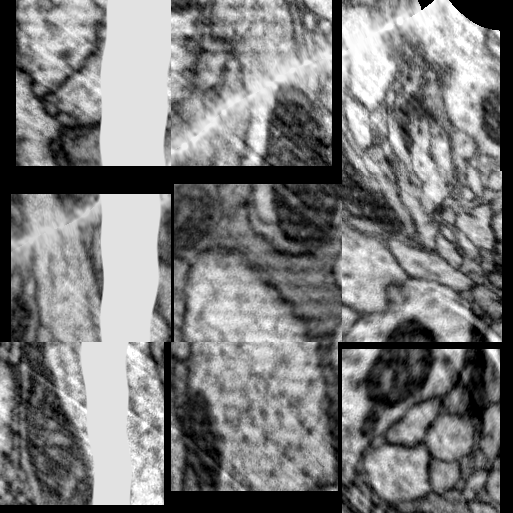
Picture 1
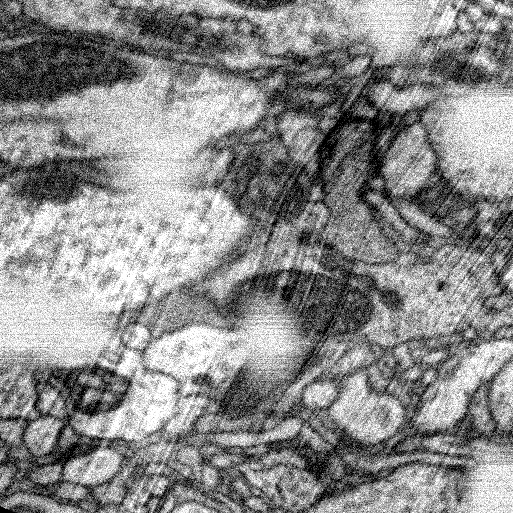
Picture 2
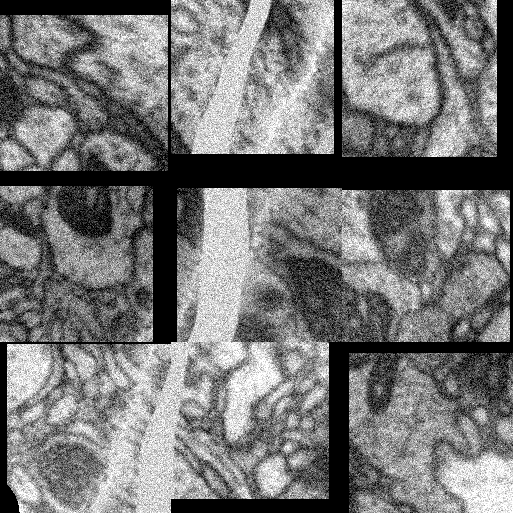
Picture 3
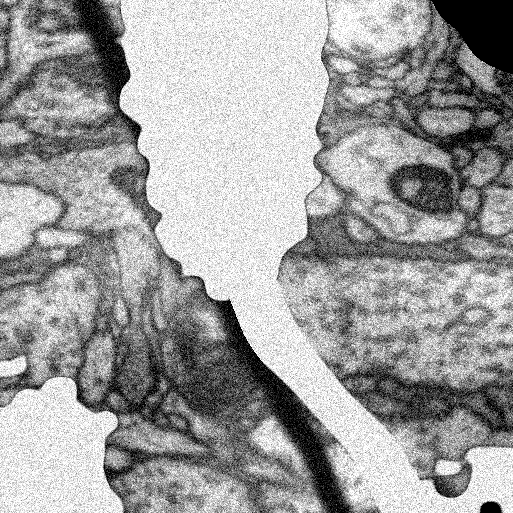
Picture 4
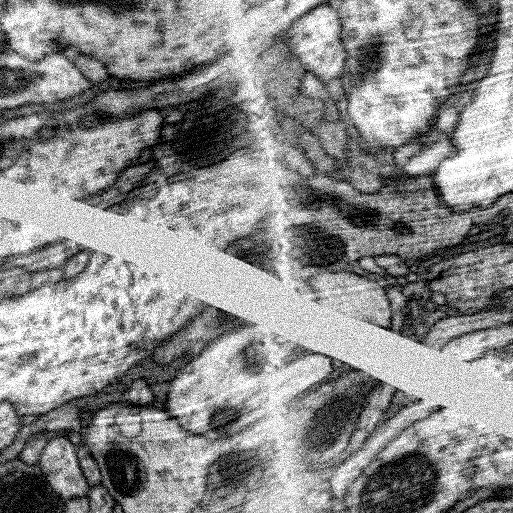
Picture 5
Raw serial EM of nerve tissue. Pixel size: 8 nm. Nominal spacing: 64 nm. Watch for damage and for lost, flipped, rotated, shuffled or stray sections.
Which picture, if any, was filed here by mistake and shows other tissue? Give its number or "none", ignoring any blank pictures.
none

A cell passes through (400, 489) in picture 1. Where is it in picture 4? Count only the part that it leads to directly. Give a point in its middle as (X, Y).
(501, 211)

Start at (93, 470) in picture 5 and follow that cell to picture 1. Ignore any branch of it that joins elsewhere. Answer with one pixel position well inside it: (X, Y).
(413, 428)

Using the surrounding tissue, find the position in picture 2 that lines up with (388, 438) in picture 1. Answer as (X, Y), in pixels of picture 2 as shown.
(42, 389)

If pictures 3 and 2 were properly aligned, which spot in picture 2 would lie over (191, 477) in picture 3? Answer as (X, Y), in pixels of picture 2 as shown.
(377, 487)

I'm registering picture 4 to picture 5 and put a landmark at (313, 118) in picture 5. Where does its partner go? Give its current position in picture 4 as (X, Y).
(131, 319)

